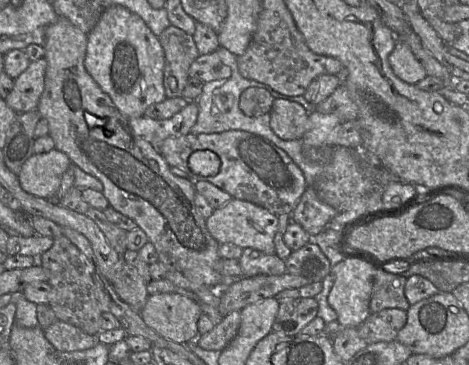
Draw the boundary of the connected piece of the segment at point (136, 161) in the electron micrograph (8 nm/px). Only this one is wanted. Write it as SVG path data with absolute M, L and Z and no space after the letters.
M59 17L45 29L43 48L47 66L44 90L36 109L48 123L48 135L53 139L55 148L64 152L70 161L84 172L101 181L102 193L109 206L135 221L145 232L156 249L158 261L165 267L167 280L192 291L198 288L224 288L221 287L221 263L218 253L220 244L212 237L205 219L197 211L194 202L195 182L187 177L176 176L170 171L171 166L160 152L134 133L128 119L89 75L84 66L87 40L88 35L66 18Z

